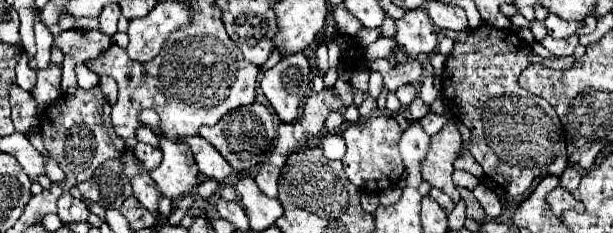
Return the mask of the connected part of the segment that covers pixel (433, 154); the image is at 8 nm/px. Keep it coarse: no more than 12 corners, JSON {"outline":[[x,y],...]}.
{"outline":[[453,120],[431,136],[421,176],[459,202],[451,180],[461,134]]}

